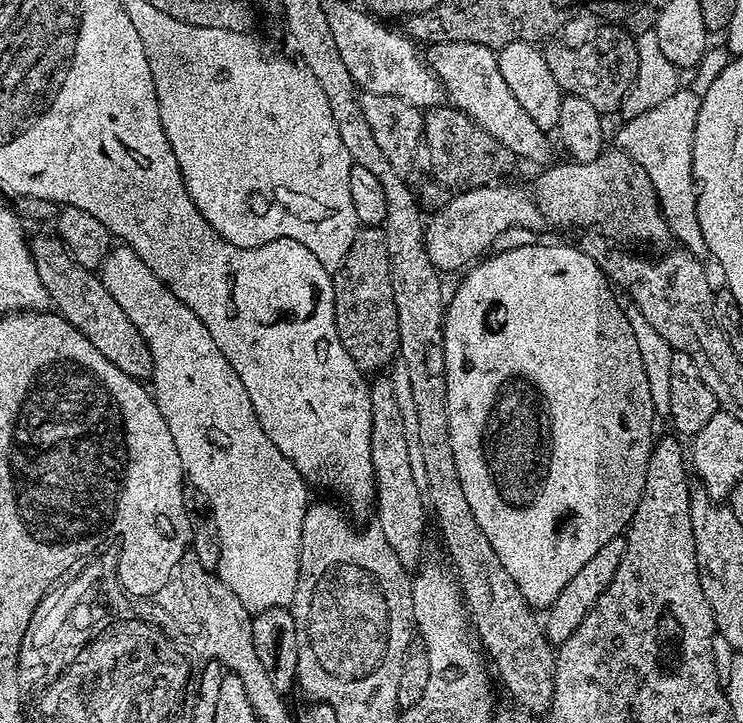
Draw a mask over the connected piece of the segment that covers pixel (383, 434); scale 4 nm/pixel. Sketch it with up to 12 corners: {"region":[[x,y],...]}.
{"region":[[391,379],[371,381],[375,523],[398,562],[424,552],[426,496]]}

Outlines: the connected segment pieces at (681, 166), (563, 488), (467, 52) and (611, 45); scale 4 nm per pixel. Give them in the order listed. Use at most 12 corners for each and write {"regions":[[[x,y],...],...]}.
{"regions":[[[699,69],[625,119],[615,147],[650,178],[684,251],[708,256],[698,226],[694,126]],[[580,247],[473,263],[450,446],[533,609],[632,522],[638,341]],[[438,43],[426,59],[451,107],[521,161],[549,133],[510,94],[498,55]],[[602,26],[542,51],[561,93],[619,109],[638,70],[636,36]]]}

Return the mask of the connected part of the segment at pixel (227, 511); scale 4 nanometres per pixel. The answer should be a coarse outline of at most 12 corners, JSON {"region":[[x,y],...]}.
{"region":[[127,246],[101,282],[255,614],[298,586],[309,485],[210,330]]}

